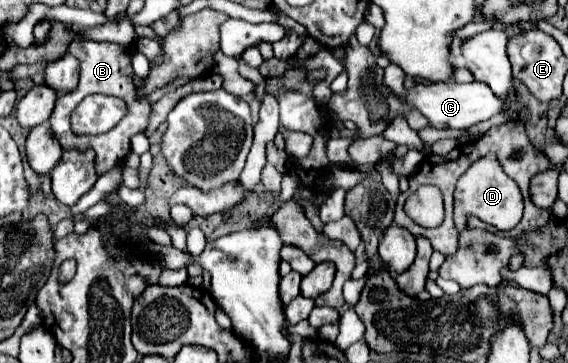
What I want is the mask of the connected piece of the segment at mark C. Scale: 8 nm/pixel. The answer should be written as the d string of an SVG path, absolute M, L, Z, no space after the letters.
M389 64L385 68L385 84L407 104L413 104L415 108L419 108L423 112L423 116L427 116L429 124L435 128L469 128L473 124L479 124L495 114L501 114L507 110L507 106L511 104L511 100L507 98L499 98L491 92L491 88L487 88L487 84L483 82L469 82L469 84L455 84L455 82L435 82L431 86L425 84L417 84L411 92L403 90L403 80L405 74L399 66Z

